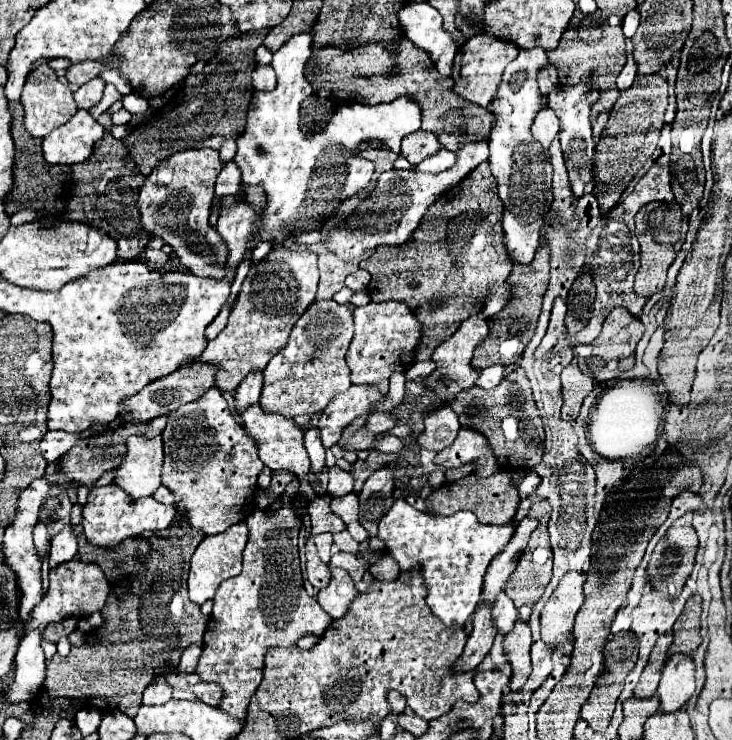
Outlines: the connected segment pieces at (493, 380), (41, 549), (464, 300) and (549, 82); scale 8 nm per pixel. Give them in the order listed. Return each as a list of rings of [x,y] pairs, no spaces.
[[[500,364],[484,368],[480,372],[480,378],[476,380],[476,386],[480,386],[480,388],[494,388],[494,386],[500,384],[504,374],[506,374],[506,366],[500,366]]]
[[[44,520],[34,526],[34,544],[38,548],[38,554],[44,556],[46,548],[48,548],[48,532],[46,532],[46,522]]]
[[[482,162],[468,178],[428,208],[428,214],[424,214],[420,226],[404,246],[378,246],[360,262],[360,268],[372,276],[368,284],[372,302],[400,300],[408,304],[424,326],[420,346],[414,350],[414,360],[428,360],[434,348],[444,342],[462,320],[482,312],[488,286],[508,278],[512,262],[508,262],[504,230],[500,230],[502,208],[490,166]]]
[[[550,64],[544,66],[544,70],[538,74],[538,86],[544,96],[548,96],[552,90],[558,88],[558,74],[556,74],[554,66],[550,66]]]

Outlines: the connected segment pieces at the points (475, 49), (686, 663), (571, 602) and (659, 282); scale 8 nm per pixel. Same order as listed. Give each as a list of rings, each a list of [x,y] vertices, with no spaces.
[[[476,34],[456,52],[454,66],[452,66],[452,80],[454,80],[452,90],[472,104],[478,104],[484,108],[490,106],[492,98],[496,98],[496,90],[500,88],[500,78],[504,74],[504,68],[508,66],[508,62],[516,58],[516,54],[518,54],[518,46],[514,42],[508,42],[490,34]]]
[[[674,654],[666,660],[658,684],[660,712],[670,714],[680,710],[694,694],[694,662],[690,656]]]
[[[568,572],[550,600],[546,602],[542,614],[540,614],[540,634],[542,642],[552,646],[554,650],[560,650],[562,654],[572,652],[574,636],[572,636],[572,626],[574,626],[574,616],[580,610],[584,602],[582,594],[582,584],[586,580],[584,572]]]
[[[648,202],[638,210],[634,220],[636,220],[636,236],[640,242],[640,270],[634,280],[634,294],[648,298],[664,288],[666,270],[674,262],[686,240],[688,220],[684,222],[684,216],[676,202]]]

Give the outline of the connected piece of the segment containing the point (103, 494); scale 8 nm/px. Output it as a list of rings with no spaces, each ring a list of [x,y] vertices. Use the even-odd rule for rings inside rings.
[[[108,484],[108,486],[102,486],[102,488],[90,490],[88,502],[84,504],[82,514],[84,514],[82,528],[84,528],[84,534],[86,534],[88,542],[92,542],[96,546],[112,548],[112,546],[122,544],[126,538],[136,538],[144,532],[166,530],[168,526],[172,526],[172,522],[176,518],[176,508],[160,504],[154,498],[132,500],[128,494],[124,494],[122,488],[118,488],[114,484]]]

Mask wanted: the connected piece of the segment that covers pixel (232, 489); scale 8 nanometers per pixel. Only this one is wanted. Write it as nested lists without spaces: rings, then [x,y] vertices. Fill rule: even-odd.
[[[218,388],[206,390],[196,402],[188,402],[168,414],[162,440],[162,484],[174,494],[176,506],[192,528],[204,534],[220,534],[252,514],[256,478],[264,464],[258,458],[256,442],[234,420],[230,404]]]

